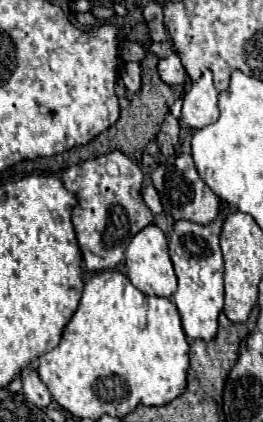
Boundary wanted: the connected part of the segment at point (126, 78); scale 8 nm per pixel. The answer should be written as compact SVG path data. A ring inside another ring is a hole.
M127 62L122 70L121 78L129 94L135 94L141 87L141 69L140 64L136 62Z

